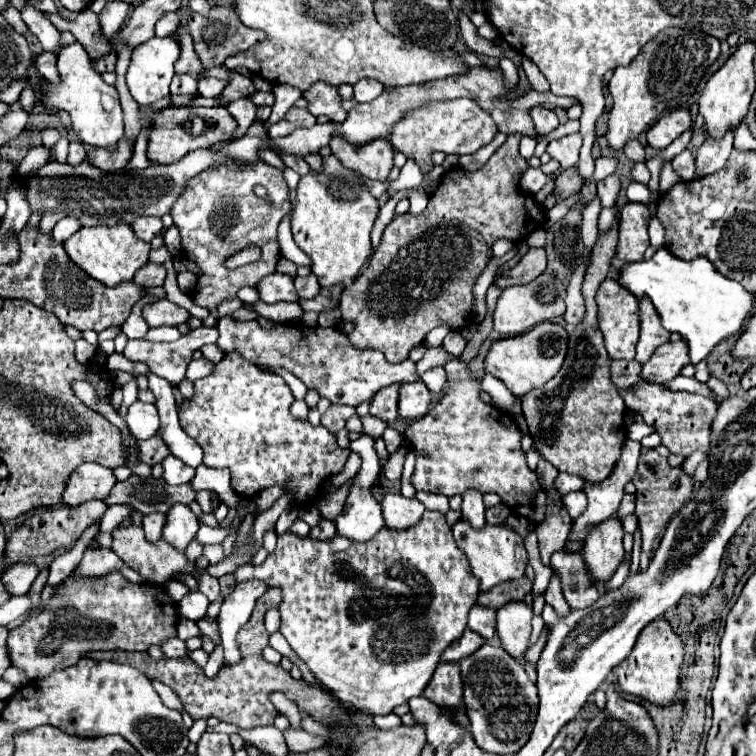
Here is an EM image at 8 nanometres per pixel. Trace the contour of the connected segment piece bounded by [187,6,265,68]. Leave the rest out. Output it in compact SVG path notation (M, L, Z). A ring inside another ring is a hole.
M213 6L211 12L201 20L199 24L199 14L193 14L187 22L189 26L189 32L193 36L193 46L195 46L195 52L203 64L203 68L215 68L215 66L223 66L225 58L237 54L237 52L243 52L251 46L255 46L257 42L263 40L263 32L259 30L249 30L247 26L239 24L239 18L235 16L235 10L233 8L223 8L223 6Z

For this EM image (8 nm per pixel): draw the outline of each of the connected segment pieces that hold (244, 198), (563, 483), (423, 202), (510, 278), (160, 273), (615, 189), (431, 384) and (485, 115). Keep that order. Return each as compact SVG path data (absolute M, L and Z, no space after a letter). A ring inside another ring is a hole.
M223 160L199 176L191 178L187 188L181 192L177 202L171 206L171 216L179 228L183 254L203 268L199 276L193 302L203 308L217 308L223 300L235 298L235 292L243 286L255 286L263 276L273 274L281 258L277 242L277 226L291 212L291 198L287 182L281 170L269 166L263 160L255 164L245 164L239 160ZM253 186L265 186L269 190L271 204L255 196ZM247 244L259 244L261 258L255 264L245 264L241 268L225 268L227 256L237 254Z
M559 474L557 480L555 480L555 486L559 488L559 494L567 494L567 492L573 492L573 490L581 490L583 488L583 480L579 476L573 476L573 474Z
M409 190L407 192L407 198L411 202L411 208L409 208L409 214L421 214L429 202L429 196L425 192L419 192L419 190Z
M531 248L517 266L513 266L511 270L505 270L501 276L495 278L495 286L505 290L509 286L519 286L519 284L529 284L531 280L535 280L539 274L545 272L547 266L547 258L545 258L545 250L543 248Z
M149 262L149 264L145 264L145 266L135 274L133 280L135 280L137 284L143 284L143 286L151 288L151 286L163 286L165 276L167 276L167 270L165 270L163 266Z
M611 174L605 180L599 180L597 182L597 194L601 198L603 208L613 208L617 194L619 194L619 178L615 174Z
M437 366L437 368L427 370L427 372L421 376L421 380L425 382L425 386L427 386L433 394L439 394L439 392L443 390L445 382L447 382L447 374L445 374L445 370L443 370L441 366Z
M455 98L447 102L425 102L417 108L407 110L403 118L395 122L391 130L391 144L395 152L401 152L407 158L413 158L419 170L425 174L425 172L431 172L435 166L431 160L433 152L445 152L445 154L457 154L457 156L473 154L485 144L489 144L497 132L499 132L497 124L493 122L491 114L487 110L483 112L483 108L479 108L475 100Z

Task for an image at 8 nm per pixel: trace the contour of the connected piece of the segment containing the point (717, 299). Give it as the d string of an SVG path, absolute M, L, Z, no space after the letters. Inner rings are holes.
M667 248L657 250L649 260L623 264L617 280L635 298L645 296L651 300L663 328L681 334L689 346L691 366L697 366L721 340L735 336L755 304L755 296L735 280L727 280L721 272L715 272L715 266L707 258L685 262L675 258Z

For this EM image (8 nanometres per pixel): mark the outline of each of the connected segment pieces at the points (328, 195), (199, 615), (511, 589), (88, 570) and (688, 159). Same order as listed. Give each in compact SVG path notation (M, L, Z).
M333 154L323 158L323 172L309 172L301 178L291 214L291 230L297 246L313 260L313 274L321 286L349 284L371 256L369 232L379 214L379 202L363 188L361 176L347 170Z
M189 592L179 604L179 614L181 618L187 618L187 620L193 620L193 622L199 622L205 618L207 614L207 608L209 608L209 598L201 592Z
M525 576L521 580L509 580L509 582L503 582L503 584L491 588L489 592L481 592L477 602L483 604L483 606L489 606L489 608L497 610L499 606L503 606L509 600L521 600L521 598L525 598L525 594L531 592L531 586L533 586L531 580L525 578Z
M99 548L99 550L93 550L93 552L91 552L91 550L85 550L83 560L79 562L77 572L79 572L79 576L89 578L89 576L103 576L103 574L115 570L115 568L121 570L123 576L125 576L127 580L131 580L131 582L137 582L137 584L143 584L145 582L143 576L139 576L135 570L127 568L127 566L125 566L117 556L113 556L113 552L107 550L107 548Z
M689 150L677 154L671 160L671 164L673 164L673 170L677 172L677 176L681 180L693 180L695 178L695 158L693 158L693 154Z

